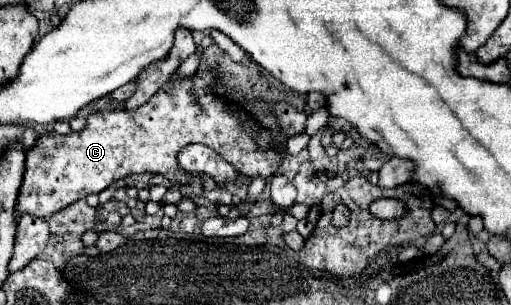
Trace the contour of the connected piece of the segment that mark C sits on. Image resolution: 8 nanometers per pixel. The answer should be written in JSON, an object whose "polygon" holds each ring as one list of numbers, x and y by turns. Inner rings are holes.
{"polygon":[[198,71,192,77,186,79,178,79,172,83,164,83,162,89,158,89,158,93,144,103,142,107,134,109,134,111,126,111,126,109,106,109,106,111,96,111,88,115,88,123,82,131,74,133,70,131,68,135,58,135,54,131,44,133,38,137,38,141,34,143,34,147,30,151,26,151,26,173,24,173,24,181,22,181,22,193,18,195,18,207,16,207,16,215,34,215,34,217,48,217,52,213,62,211,66,205,88,197,90,193,100,193,102,189,110,187,112,183,116,183,118,179,130,175,130,173,160,173,170,181,176,181,180,185,188,185,191,176,176,163,178,153,192,143,202,143,210,149,214,149,218,155,222,155,240,175,244,177,264,177,270,179,278,173,280,167,280,155,278,155,278,147,276,143,272,143,272,147,264,149,260,145,256,145,256,139,252,135,248,135,242,127,240,127,240,119,238,119,238,109,242,109,236,99,230,97,222,97,218,93,214,93,214,71]]}

